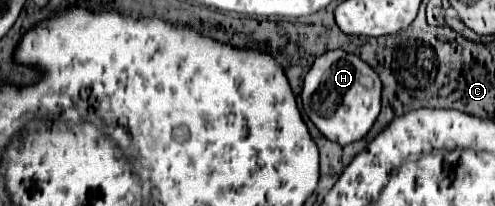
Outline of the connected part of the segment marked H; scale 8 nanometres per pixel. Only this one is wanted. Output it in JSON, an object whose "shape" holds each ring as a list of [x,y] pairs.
{"shape":[[[340,49],[326,51],[314,61],[312,69],[304,77],[302,107],[324,137],[348,145],[360,141],[380,115],[380,89],[382,83],[368,63]]]}

